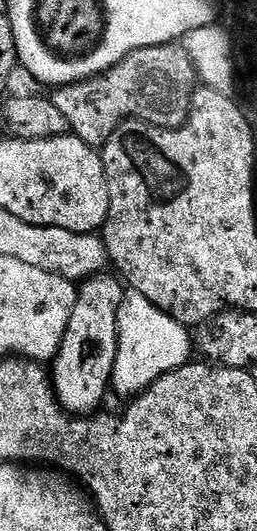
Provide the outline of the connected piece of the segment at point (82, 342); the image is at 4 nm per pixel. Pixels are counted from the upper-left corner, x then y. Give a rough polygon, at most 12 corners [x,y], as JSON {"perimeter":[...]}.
{"perimeter":[[78,285],[52,362],[66,412],[103,408],[118,350],[124,285]]}

